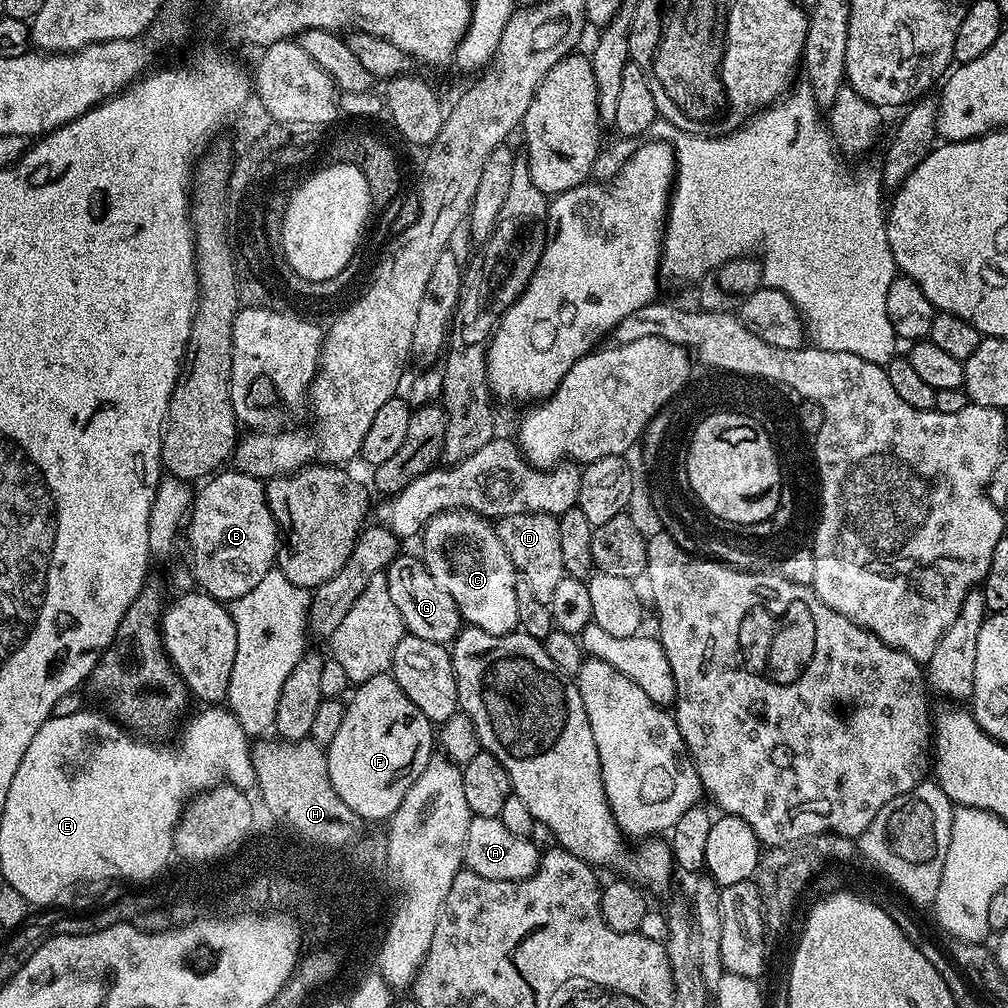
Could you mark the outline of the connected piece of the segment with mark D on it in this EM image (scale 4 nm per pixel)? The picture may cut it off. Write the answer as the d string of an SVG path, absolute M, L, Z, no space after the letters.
M541 512L501 516L494 524L496 534L502 542L502 546L506 548L506 554L510 556L510 562L515 566L517 573L522 577L522 582L526 586L530 586L530 590L534 594L534 598L538 598L538 602L547 605L554 594L554 586L556 586L560 579L566 574L562 566L562 550L558 543L559 525L560 521L557 517L551 516L550 514L542 514Z

